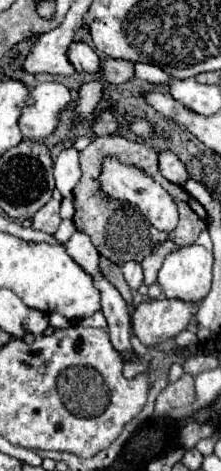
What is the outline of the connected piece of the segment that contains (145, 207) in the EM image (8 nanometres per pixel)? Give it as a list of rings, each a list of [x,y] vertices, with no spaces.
[[[107,157],[101,163],[101,171],[99,171],[97,183],[99,183],[99,193],[103,197],[107,197],[107,199],[119,199],[119,201],[127,201],[127,203],[135,205],[145,215],[145,219],[153,227],[157,227],[159,231],[169,233],[169,231],[173,231],[177,227],[177,223],[179,223],[179,211],[175,207],[175,201],[145,171],[139,171],[137,167],[131,167],[127,163],[119,163],[119,159],[115,159],[115,157]]]

